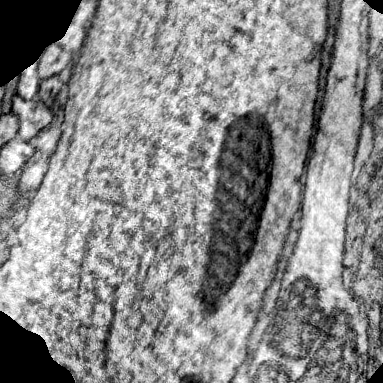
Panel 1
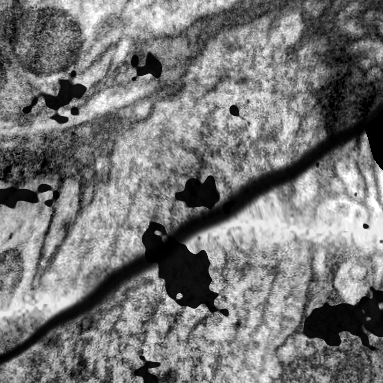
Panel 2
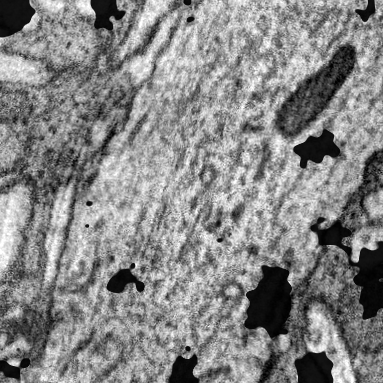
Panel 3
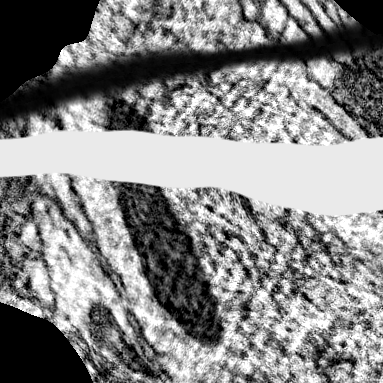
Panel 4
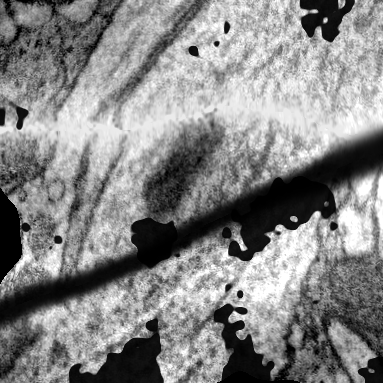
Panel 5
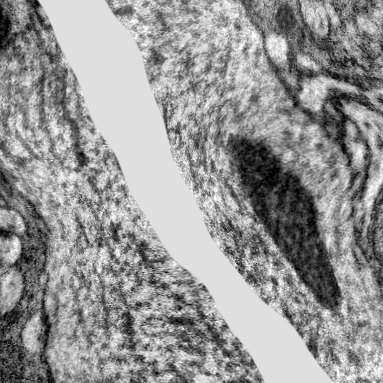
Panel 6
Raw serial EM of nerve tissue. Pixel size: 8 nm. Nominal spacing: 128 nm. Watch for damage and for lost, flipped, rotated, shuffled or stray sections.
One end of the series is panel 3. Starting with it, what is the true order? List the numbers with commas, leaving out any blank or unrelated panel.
3, 5, 1, 4, 6, 2

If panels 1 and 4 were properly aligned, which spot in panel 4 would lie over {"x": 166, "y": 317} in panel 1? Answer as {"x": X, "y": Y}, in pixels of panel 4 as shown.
{"x": 237, "y": 299}

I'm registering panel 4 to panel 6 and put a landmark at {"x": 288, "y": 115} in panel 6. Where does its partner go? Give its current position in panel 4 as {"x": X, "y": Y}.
{"x": 105, "y": 209}

